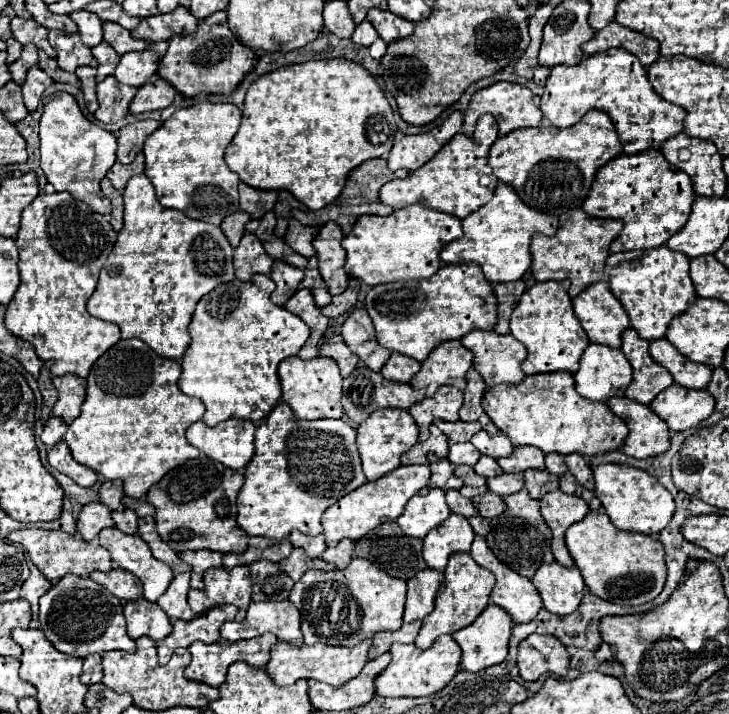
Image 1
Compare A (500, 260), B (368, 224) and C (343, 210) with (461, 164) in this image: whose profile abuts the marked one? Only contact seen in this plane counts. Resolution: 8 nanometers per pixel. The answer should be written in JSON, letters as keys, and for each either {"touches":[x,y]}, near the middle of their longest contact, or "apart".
{"A":{"touches":[483,204]},"B":{"touches":[430,208]},"C":{"touches":[387,182]}}

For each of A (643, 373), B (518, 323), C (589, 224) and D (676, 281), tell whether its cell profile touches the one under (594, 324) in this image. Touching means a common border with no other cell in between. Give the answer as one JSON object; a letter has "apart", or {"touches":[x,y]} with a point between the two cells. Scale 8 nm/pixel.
{"A":{"touches":[621,337]},"B":{"touches":[579,321]},"C":{"touches":[589,286]},"D":{"touches":[620,302]}}

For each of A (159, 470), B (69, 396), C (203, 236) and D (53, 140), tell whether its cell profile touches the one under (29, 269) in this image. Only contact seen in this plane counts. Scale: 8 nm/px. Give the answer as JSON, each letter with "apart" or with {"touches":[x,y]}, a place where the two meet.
{"A":{"touches":[101,356]},"B":{"touches":[69,373]},"C":{"touches":[94,291]},"D":{"touches":[83,201]}}

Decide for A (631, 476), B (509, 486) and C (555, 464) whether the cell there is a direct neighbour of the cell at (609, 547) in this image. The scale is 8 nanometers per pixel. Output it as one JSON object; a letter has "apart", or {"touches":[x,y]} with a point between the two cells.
{"A":{"touches":[623,528]},"B":"apart","C":"apart"}

